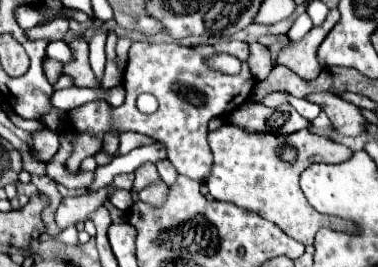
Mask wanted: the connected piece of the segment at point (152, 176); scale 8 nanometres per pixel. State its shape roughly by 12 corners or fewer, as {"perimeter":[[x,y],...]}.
{"perimeter":[[145,164],[135,170],[133,192],[159,182],[161,176],[155,164]]}

